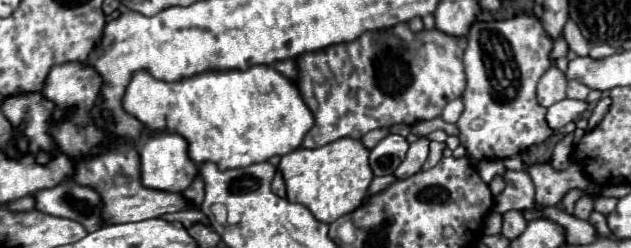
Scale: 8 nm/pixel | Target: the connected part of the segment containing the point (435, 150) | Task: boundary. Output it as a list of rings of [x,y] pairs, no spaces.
[[[433,142],[433,144],[431,144],[429,158],[427,158],[427,162],[423,164],[423,168],[421,168],[421,170],[429,170],[429,168],[433,168],[433,166],[443,158],[443,148],[445,148],[445,144],[443,144],[443,142]]]

